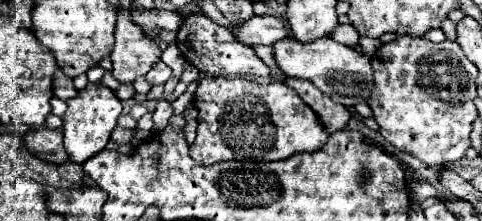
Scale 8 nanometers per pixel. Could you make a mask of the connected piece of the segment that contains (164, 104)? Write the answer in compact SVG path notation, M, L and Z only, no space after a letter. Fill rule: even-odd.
M159 100L157 108L153 112L153 122L155 122L153 130L163 130L169 124L171 114L173 114L173 104L167 102L167 100Z

